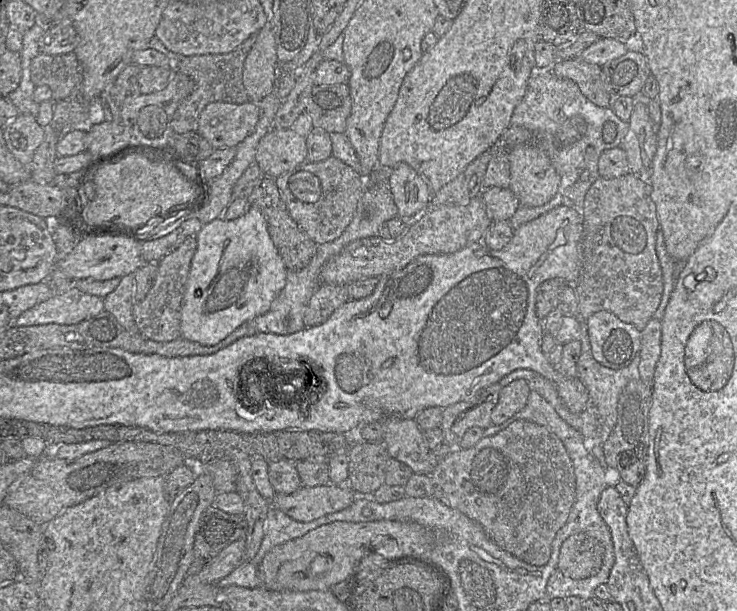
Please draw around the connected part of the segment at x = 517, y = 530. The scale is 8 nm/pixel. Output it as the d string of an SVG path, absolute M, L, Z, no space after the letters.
M518 420L499 433L483 437L477 444L468 449L455 448L450 454L443 458L431 473L434 489L434 497L446 506L456 509L470 519L477 522L485 531L487 536L500 548L509 552L518 559L533 565L544 566L548 563L552 542L558 530L566 523L575 500L575 472L573 463L561 440L547 428L530 421Z

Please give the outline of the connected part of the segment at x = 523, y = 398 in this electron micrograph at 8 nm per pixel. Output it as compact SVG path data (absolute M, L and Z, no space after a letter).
M524 379L515 380L500 391L499 401L491 414L492 425L501 425L521 411L530 396L530 386Z

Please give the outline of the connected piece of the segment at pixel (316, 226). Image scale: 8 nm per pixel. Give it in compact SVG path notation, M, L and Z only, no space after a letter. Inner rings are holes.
M332 155L320 162L306 161L276 178L275 182L292 219L317 245L342 235L366 189L363 176Z

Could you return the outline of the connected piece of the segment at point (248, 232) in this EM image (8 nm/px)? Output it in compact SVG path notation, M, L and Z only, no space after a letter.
M251 206L248 212L235 220L226 221L219 217L207 224L204 224L202 229L196 235L197 249L192 258L188 280L185 285L185 294L182 300L182 315L181 315L181 338L189 341L197 342L203 346L213 346L224 340L229 334L235 331L242 324L253 320L254 318L265 314L275 298L284 288L287 281L287 268L275 247L269 232L265 216L262 211L256 206Z

